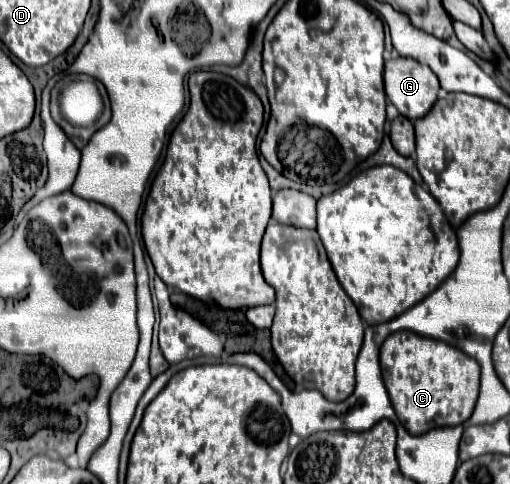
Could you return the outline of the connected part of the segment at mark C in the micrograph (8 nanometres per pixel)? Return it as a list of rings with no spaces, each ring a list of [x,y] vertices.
[[[412,331],[392,333],[382,343],[380,367],[392,407],[404,429],[412,435],[430,431],[434,421],[436,427],[462,425],[474,411],[480,387],[480,365],[448,343],[420,337]]]

